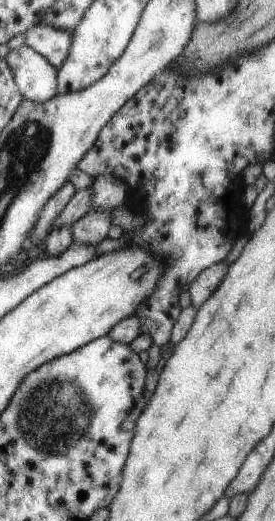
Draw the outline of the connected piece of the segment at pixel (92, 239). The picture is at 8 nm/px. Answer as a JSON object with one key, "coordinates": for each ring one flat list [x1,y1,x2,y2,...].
{"coordinates":[[91,209,80,216,70,227,72,240,84,245,99,243,106,237,111,225,110,212,103,209]]}

